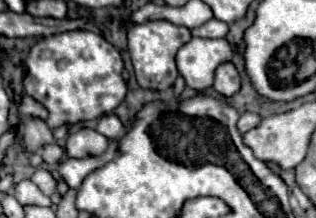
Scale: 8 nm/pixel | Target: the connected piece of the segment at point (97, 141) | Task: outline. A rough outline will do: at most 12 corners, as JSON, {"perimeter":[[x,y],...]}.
{"perimeter":[[82,127],[68,135],[66,155],[100,155],[108,139]]}

